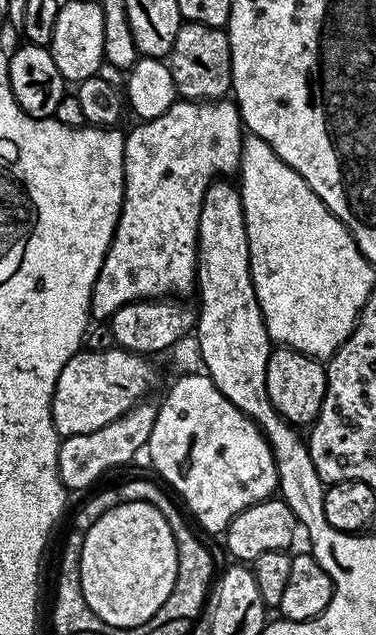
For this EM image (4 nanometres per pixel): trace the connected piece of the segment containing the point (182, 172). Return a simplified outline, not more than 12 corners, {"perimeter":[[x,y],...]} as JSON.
{"perimeter":[[232,100],[124,140],[96,320],[196,286],[206,188],[240,168]]}

